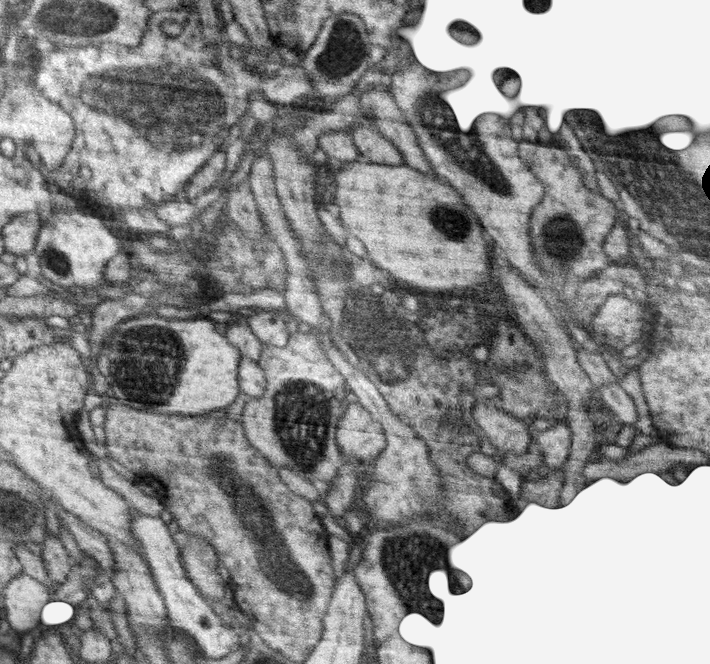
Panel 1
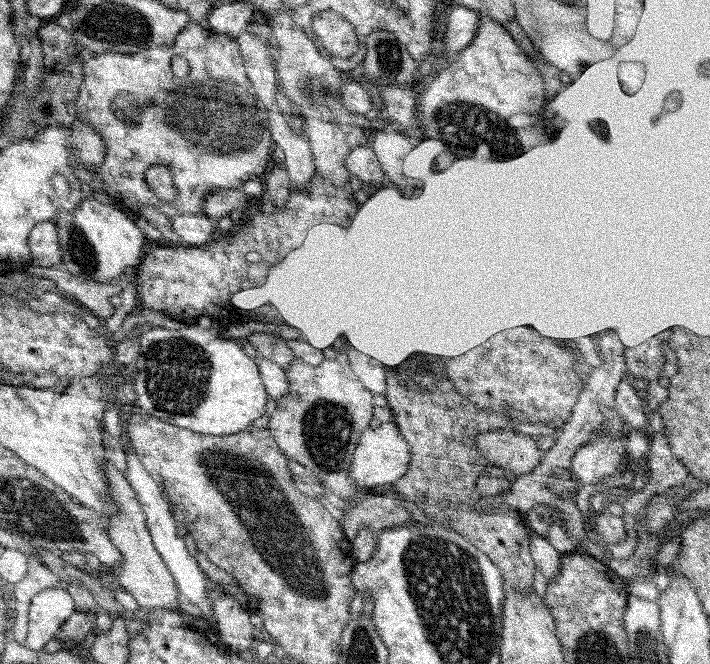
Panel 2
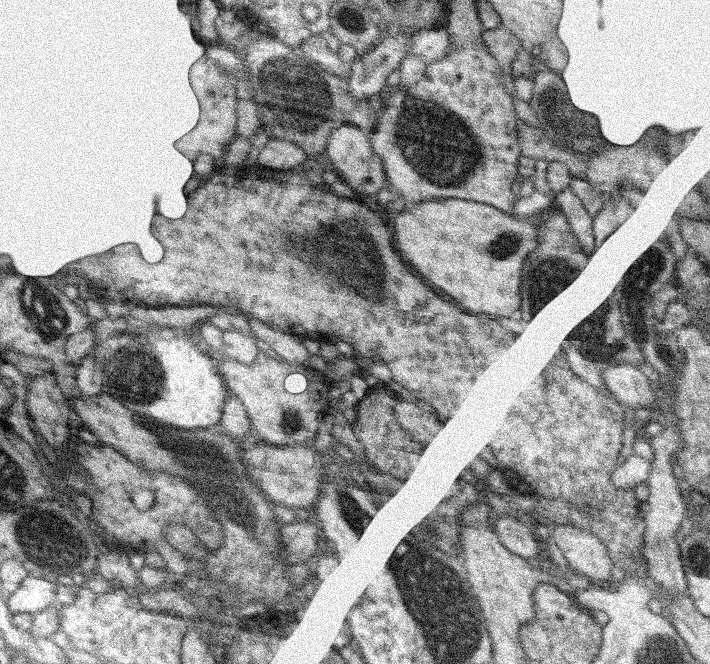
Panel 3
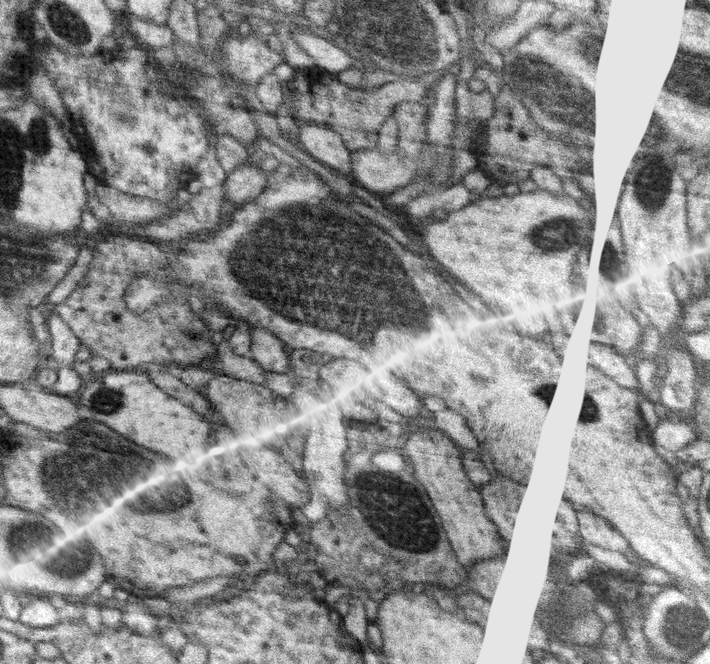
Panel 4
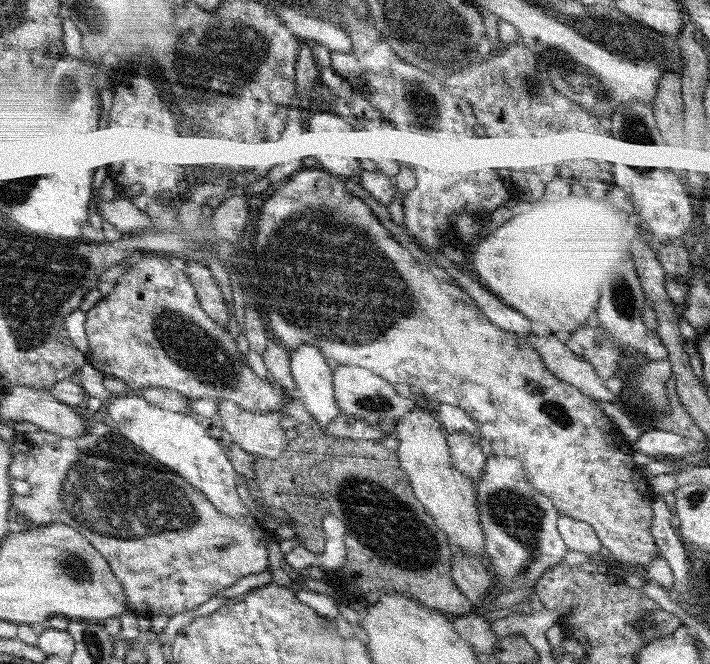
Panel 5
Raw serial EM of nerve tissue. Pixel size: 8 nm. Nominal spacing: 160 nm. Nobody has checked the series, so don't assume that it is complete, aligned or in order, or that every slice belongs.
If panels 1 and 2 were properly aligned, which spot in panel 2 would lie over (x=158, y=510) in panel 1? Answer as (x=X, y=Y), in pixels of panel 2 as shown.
(x=188, y=522)

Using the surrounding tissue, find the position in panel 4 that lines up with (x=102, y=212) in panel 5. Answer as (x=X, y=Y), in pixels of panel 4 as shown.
(x=85, y=195)

